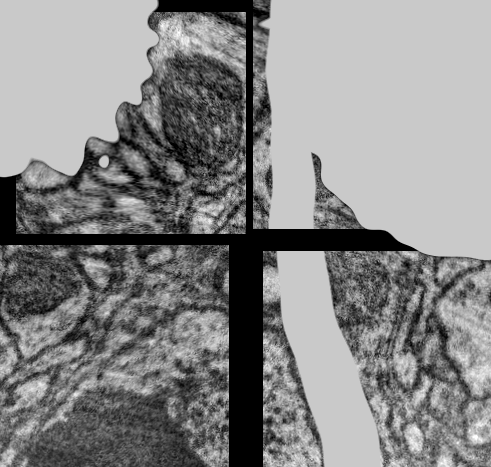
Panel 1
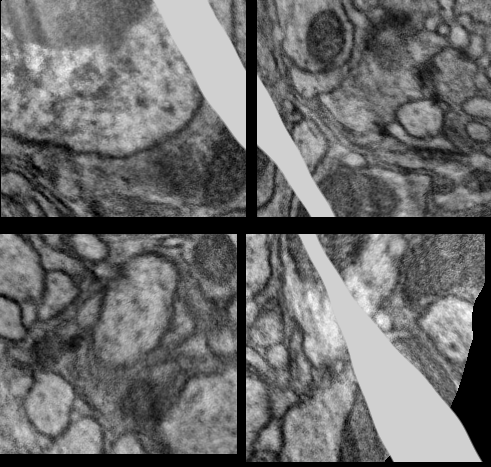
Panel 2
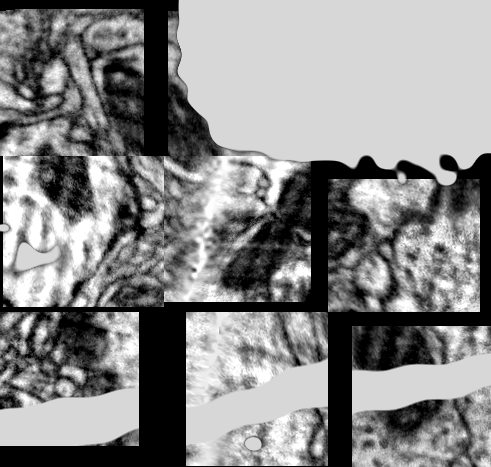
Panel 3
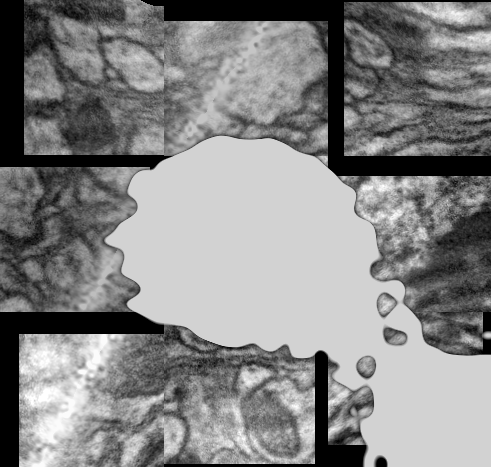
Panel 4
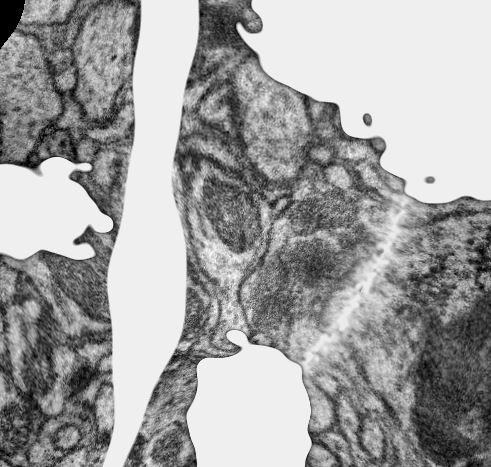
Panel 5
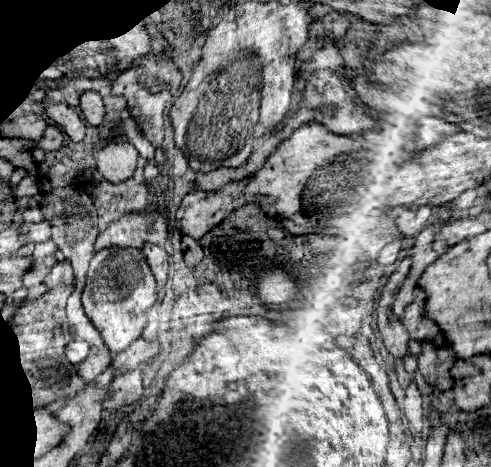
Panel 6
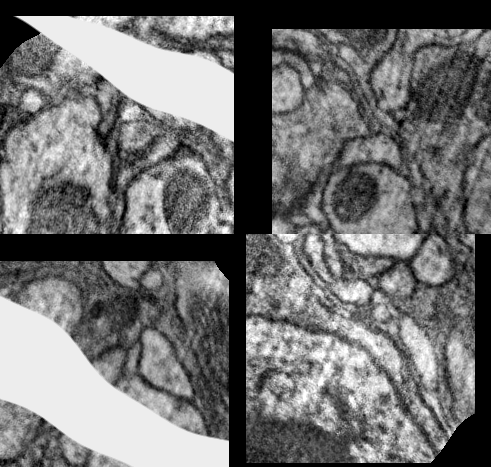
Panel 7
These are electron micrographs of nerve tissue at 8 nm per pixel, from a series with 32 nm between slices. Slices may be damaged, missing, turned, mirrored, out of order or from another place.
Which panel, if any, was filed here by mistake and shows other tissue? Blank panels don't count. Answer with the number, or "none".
3

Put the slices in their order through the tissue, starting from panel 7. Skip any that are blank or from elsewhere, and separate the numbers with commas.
7, 2, 5, 4, 6, 1

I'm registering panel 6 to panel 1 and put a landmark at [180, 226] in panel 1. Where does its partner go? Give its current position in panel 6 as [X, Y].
[175, 221]

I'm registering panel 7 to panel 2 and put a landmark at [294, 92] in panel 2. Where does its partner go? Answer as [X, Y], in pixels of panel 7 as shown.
[399, 139]

